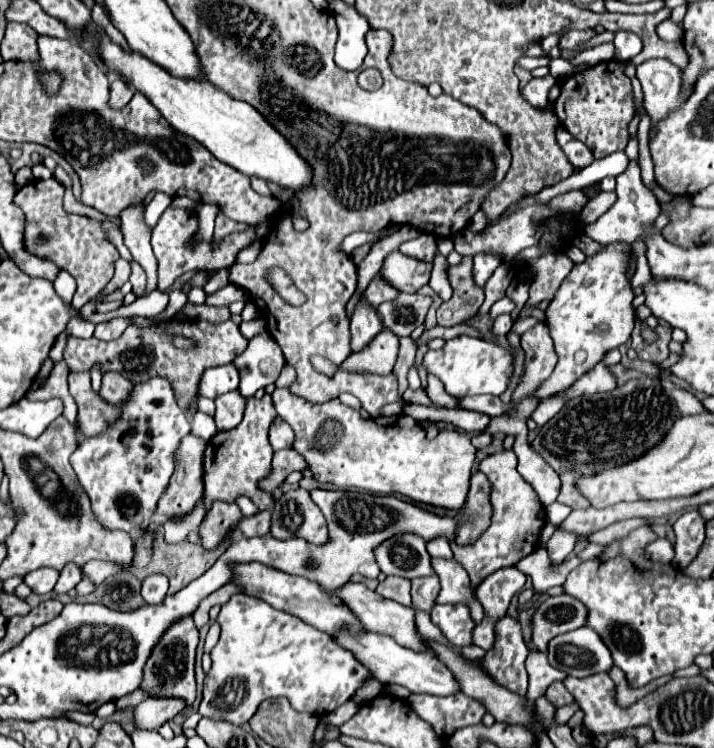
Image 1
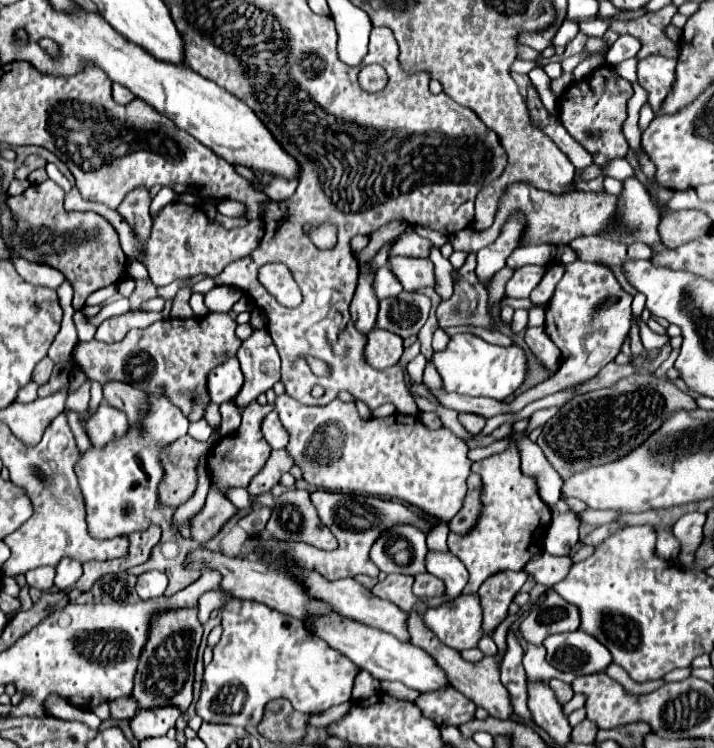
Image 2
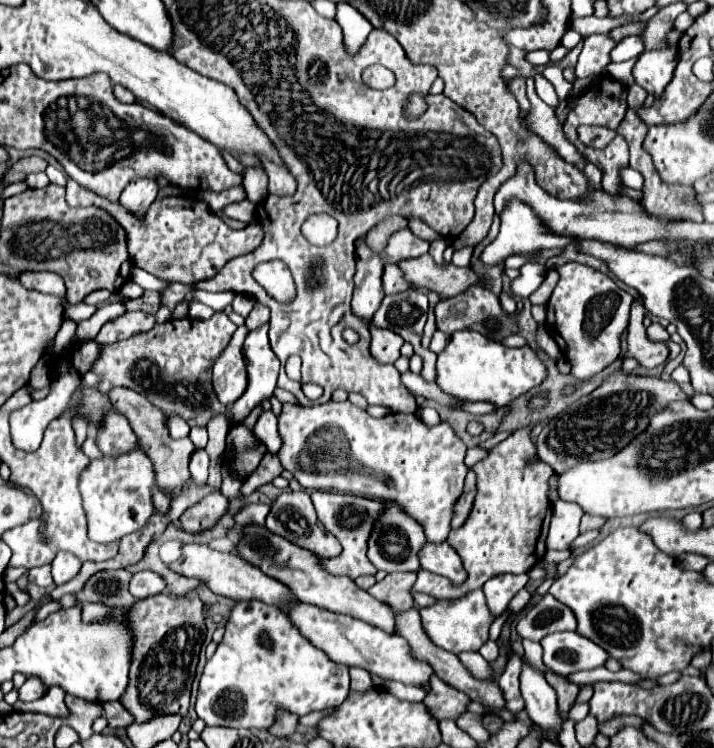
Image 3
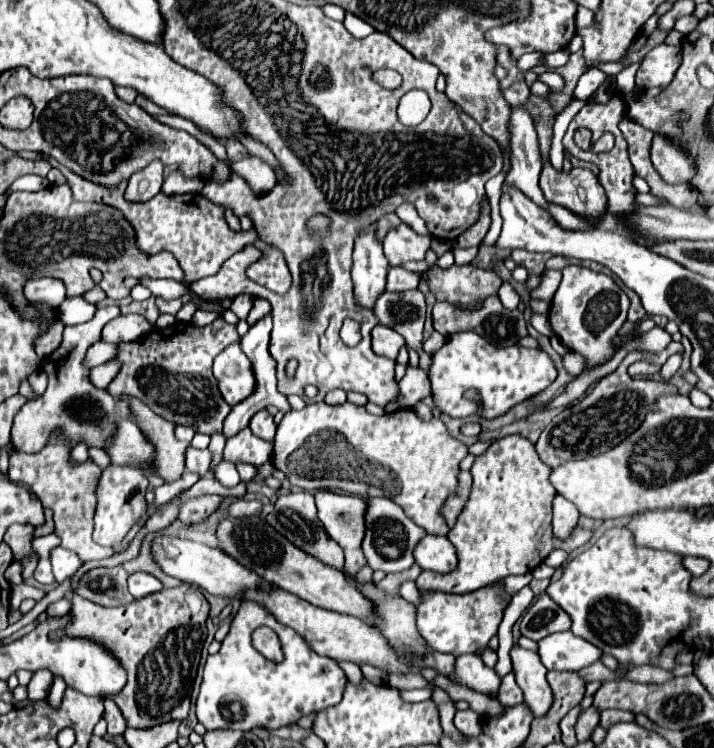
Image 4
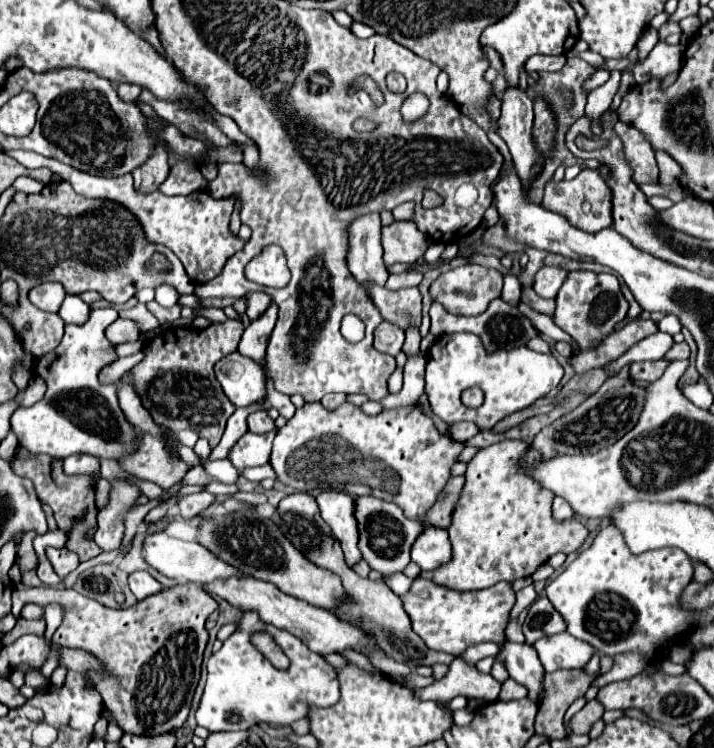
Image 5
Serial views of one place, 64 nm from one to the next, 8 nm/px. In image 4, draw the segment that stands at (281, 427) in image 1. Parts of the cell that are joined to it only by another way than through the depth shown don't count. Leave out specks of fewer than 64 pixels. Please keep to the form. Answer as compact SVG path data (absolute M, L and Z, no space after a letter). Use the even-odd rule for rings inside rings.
M260 410L252 416L250 420L250 430L266 440L266 442L272 442L274 444L274 434L276 434L276 422L274 422L274 416L268 412L268 410Z

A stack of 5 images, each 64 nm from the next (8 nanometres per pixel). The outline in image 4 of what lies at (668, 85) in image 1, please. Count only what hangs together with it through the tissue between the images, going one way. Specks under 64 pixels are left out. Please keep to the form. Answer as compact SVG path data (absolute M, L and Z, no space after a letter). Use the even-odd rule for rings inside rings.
M660 44L652 48L640 62L636 72L636 86L640 90L666 88L680 66L680 46Z

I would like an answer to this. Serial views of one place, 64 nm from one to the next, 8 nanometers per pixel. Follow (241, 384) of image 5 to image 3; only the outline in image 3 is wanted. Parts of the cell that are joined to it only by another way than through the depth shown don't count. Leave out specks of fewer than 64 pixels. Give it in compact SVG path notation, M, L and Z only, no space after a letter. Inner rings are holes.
M242 324L234 332L228 348L216 360L212 370L212 386L220 404L230 406L236 398L242 396L244 388L248 386L248 376L242 358L242 342L248 334L248 328Z

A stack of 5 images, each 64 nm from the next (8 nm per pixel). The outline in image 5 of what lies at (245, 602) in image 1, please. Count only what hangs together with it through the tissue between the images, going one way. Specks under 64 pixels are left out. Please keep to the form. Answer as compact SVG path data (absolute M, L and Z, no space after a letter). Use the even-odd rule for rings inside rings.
M242 612L236 632L224 640L222 648L210 656L208 680L204 696L196 710L198 726L210 732L222 730L248 730L256 724L290 726L292 722L306 718L312 706L328 708L340 700L340 682L336 668L330 666L320 654L314 654L302 640L282 628L274 628L260 620L258 612ZM256 630L268 630L290 658L286 670L274 668L250 642L250 634Z

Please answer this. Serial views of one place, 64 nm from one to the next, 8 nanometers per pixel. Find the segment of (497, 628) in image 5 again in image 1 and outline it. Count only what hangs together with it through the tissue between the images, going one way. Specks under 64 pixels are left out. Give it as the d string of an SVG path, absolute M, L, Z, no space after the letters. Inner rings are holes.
M436 604L430 612L432 622L442 630L442 634L456 646L472 644L472 618L464 604Z

